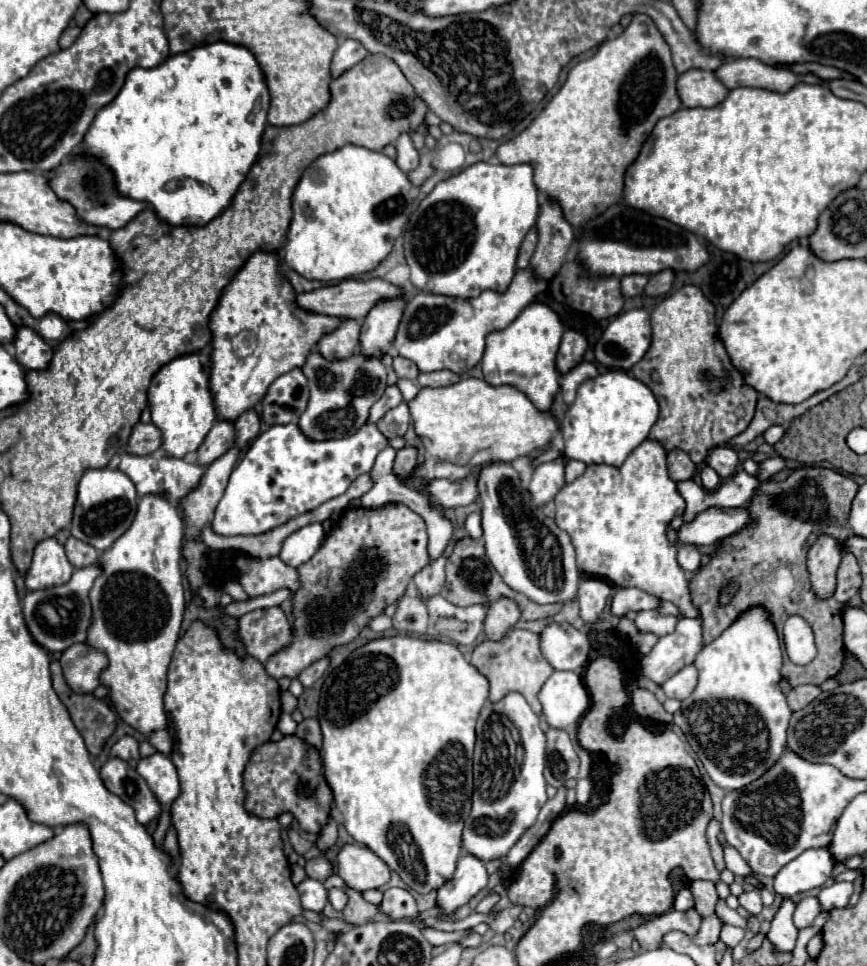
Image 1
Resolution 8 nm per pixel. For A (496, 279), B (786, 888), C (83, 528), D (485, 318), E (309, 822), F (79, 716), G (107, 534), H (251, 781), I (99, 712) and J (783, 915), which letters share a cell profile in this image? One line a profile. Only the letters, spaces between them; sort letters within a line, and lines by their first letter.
A
B
C G
D
E H
F I
J

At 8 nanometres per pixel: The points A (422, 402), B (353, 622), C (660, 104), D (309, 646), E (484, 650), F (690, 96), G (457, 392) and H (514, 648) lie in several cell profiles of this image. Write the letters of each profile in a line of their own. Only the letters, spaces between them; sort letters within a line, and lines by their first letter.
A G
B D
C
E H
F

